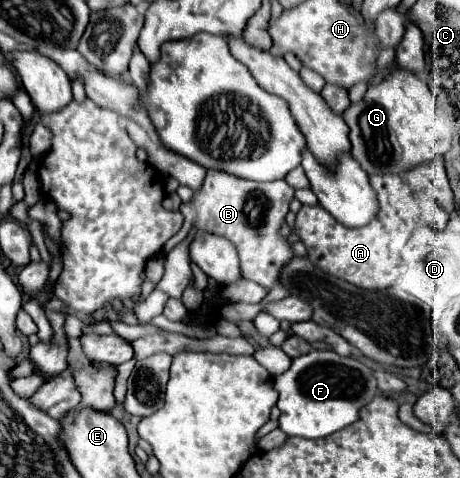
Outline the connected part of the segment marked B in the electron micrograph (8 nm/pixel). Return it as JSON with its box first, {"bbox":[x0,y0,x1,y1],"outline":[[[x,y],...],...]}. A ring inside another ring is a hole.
{"bbox":[163,169,295,289],"outline":[[[209,169],[201,189],[195,191],[189,203],[181,205],[179,211],[183,213],[183,225],[165,243],[163,251],[165,254],[171,251],[185,239],[192,227],[217,233],[235,245],[241,263],[241,277],[261,283],[261,287],[265,289],[271,289],[273,285],[277,285],[277,271],[281,271],[281,263],[293,259],[295,255],[287,237],[279,233],[281,225],[285,223],[285,215],[289,213],[289,203],[293,201],[293,197],[295,189],[289,183],[285,183],[285,179],[257,183]]]}

